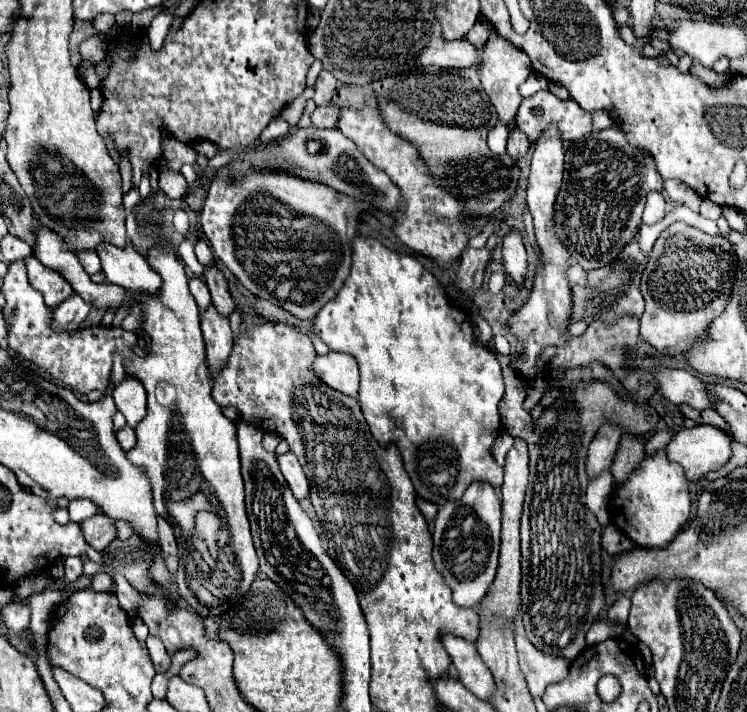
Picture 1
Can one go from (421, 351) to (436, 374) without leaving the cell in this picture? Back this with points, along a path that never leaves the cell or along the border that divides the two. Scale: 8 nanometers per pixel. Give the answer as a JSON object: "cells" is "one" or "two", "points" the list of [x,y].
{"cells":"one","points":[[422,366]]}

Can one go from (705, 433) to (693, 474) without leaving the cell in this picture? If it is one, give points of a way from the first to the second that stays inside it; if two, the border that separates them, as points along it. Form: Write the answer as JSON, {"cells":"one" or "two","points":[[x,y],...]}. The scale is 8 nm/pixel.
{"cells":"one","points":[[695,452]]}

